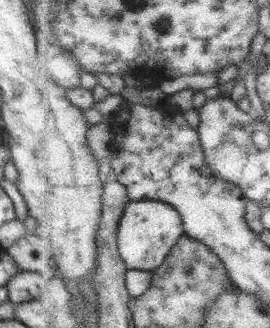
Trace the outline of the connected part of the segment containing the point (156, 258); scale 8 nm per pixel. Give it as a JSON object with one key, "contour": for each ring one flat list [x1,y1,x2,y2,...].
{"contour":[[132,200,120,227,119,244,129,269,157,272,167,262,178,242,186,235,182,213,174,204,161,200]]}

